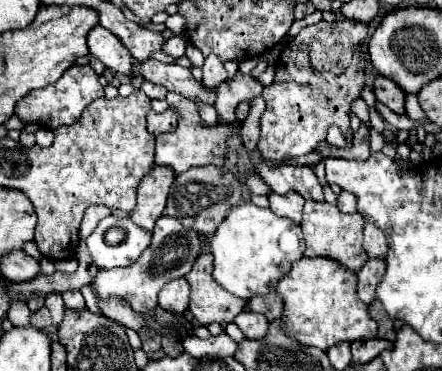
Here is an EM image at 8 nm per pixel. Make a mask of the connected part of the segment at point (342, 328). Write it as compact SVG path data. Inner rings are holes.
M301 258L279 280L277 294L283 298L281 328L293 340L327 352L337 342L355 342L377 336L377 324L369 318L367 304L357 296L357 276L329 258Z

